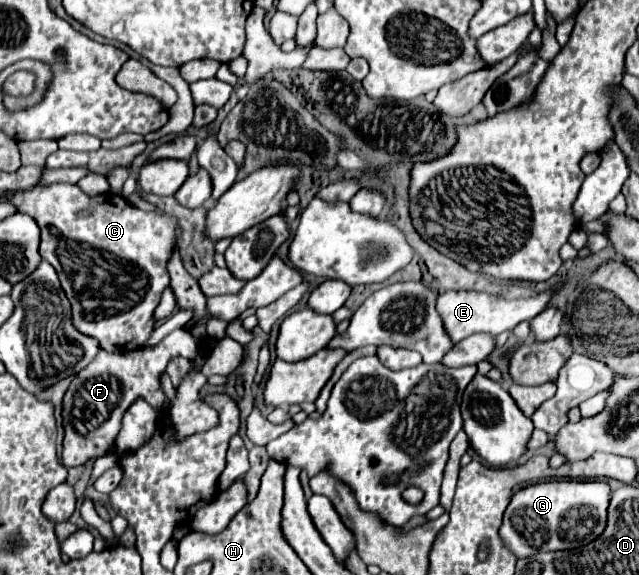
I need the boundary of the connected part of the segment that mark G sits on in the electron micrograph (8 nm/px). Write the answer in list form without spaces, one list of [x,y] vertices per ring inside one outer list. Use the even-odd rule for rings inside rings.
[[[544,481],[528,485],[514,493],[500,527],[502,543],[518,559],[532,557],[540,551],[560,551],[586,545],[602,533],[610,487],[606,481]]]

